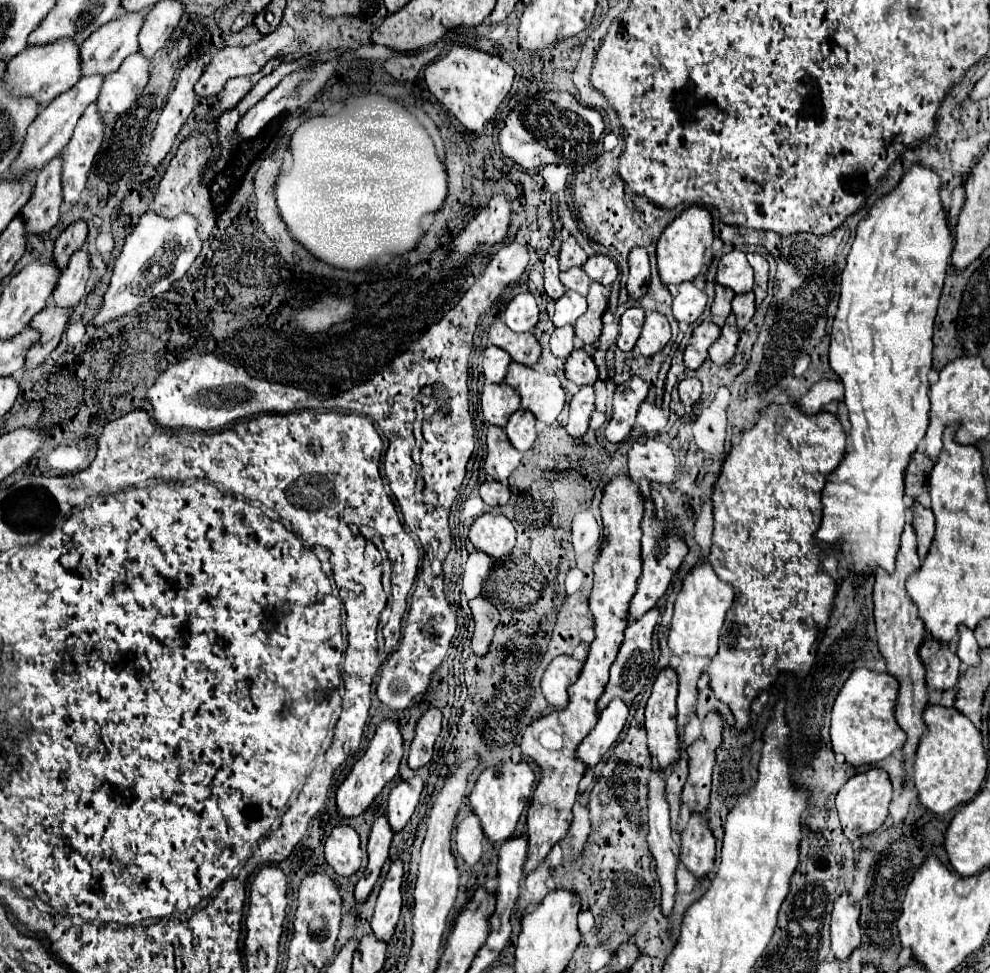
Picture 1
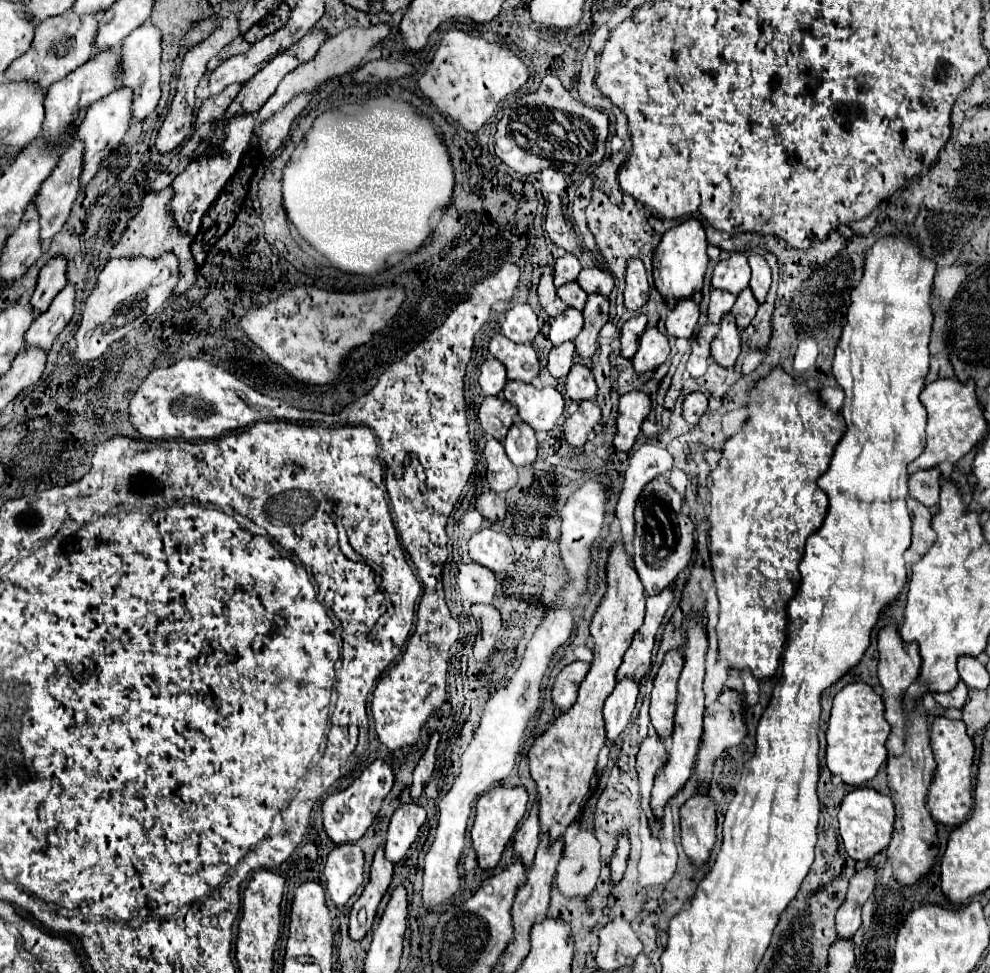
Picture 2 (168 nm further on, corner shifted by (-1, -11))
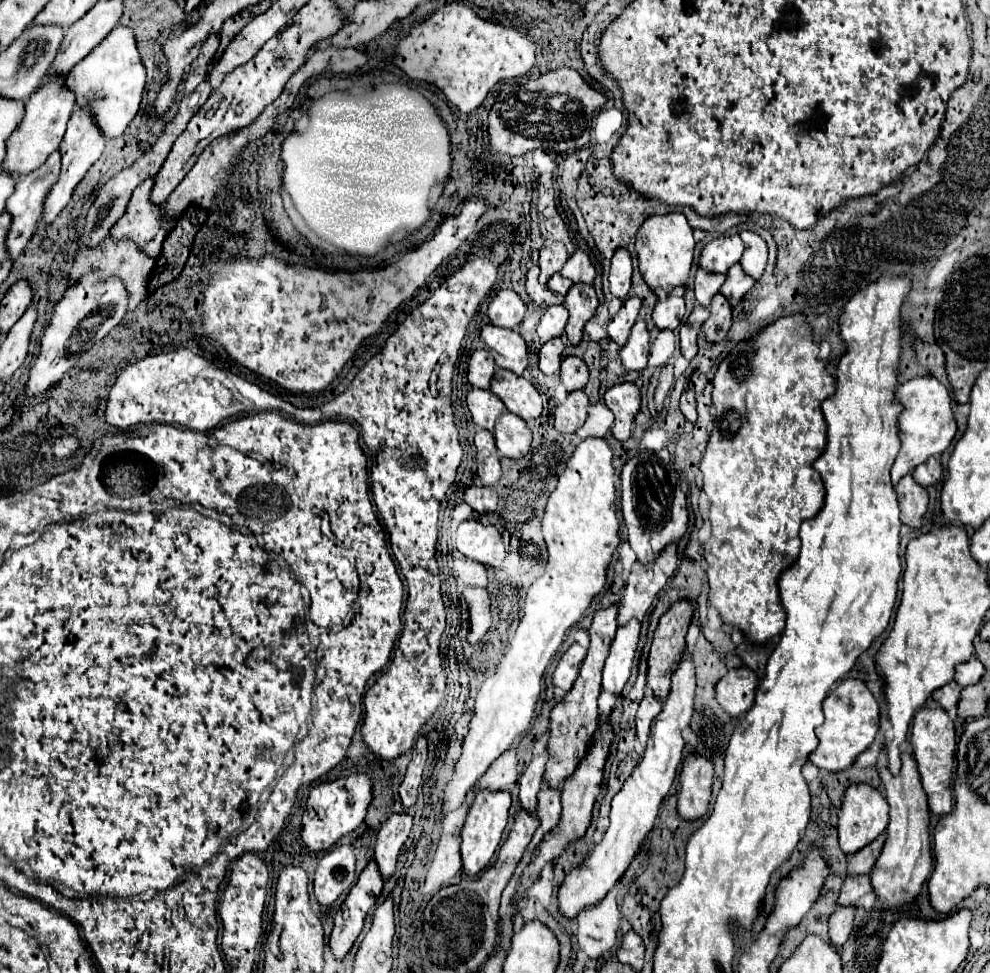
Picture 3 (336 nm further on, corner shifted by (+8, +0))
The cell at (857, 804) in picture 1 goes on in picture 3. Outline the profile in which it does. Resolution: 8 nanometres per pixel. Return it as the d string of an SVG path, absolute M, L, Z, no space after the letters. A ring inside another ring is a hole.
M851 785L845 791L843 805L839 811L839 823L837 823L839 843L841 843L843 853L847 853L847 855L857 853L865 845L869 845L871 841L875 841L887 825L889 825L889 805L877 789L873 789L869 785Z

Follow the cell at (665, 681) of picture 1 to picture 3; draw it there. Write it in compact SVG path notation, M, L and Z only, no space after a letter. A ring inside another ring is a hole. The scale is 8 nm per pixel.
M681 599L677 603L673 603L667 613L659 619L659 625L655 629L655 635L653 635L653 645L651 645L651 653L649 653L649 659L647 659L647 687L653 691L655 697L663 699L667 697L667 691L671 687L671 675L675 673L681 657L683 657L683 651L685 651L685 635L687 635L687 629L691 625L691 617L693 617L693 603L689 599Z

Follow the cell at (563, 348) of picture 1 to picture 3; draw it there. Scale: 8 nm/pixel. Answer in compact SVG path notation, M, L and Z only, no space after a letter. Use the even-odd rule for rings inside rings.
M559 337L547 341L541 349L539 349L539 369L545 375L551 375L555 371L559 371L561 365L561 353L563 353L563 341Z

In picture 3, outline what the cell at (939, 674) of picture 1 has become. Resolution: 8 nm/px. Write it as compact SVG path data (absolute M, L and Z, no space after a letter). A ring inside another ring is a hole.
M951 681L951 683L947 683L945 687L937 689L937 691L933 693L933 699L935 699L943 709L951 709L951 707L957 705L959 695L961 695L961 687L959 687L955 681Z

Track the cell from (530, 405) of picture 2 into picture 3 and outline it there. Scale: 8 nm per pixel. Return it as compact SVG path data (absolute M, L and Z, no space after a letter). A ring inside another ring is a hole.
M497 369L491 379L491 391L505 403L505 407L525 421L541 415L541 395L533 383L507 369Z

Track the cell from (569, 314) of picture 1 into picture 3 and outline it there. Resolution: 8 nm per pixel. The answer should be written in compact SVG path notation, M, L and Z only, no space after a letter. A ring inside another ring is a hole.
M563 305L549 307L541 315L541 321L537 325L539 339L545 343L545 341L551 341L553 337L561 337L563 329L565 329L565 323L567 323L567 309Z

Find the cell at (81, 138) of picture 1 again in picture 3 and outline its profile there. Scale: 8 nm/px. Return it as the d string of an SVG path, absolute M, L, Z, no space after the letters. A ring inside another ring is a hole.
M55 151L49 155L49 159L39 169L35 169L27 177L21 177L15 185L15 193L7 199L5 211L11 215L11 233L7 233L7 255L11 255L11 261L15 261L21 255L21 251L25 249L29 239L33 237L41 209L43 209L43 201L47 197L47 191L59 179L59 167L61 167L61 159L59 159L59 151Z

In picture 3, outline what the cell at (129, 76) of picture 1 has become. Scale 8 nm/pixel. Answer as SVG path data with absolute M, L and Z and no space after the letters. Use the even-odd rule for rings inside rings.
M75 111L67 123L67 131L65 131L65 137L59 145L59 153L61 153L61 175L59 175L59 181L51 187L51 191L47 193L47 201L43 203L43 215L39 219L41 225L49 225L53 223L53 219L65 209L65 205L69 203L71 199L71 193L73 189L77 187L77 183L83 179L83 175L89 171L89 167L101 157L103 153L103 147L105 147L105 139L101 135L101 131L97 129L93 117L87 113L87 111Z

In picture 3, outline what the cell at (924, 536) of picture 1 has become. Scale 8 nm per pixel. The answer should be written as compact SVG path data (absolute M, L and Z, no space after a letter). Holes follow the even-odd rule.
M905 475L895 485L895 493L897 493L899 507L901 507L901 523L919 529L921 519L929 505L927 491L923 487L919 487L919 483L915 483L915 479L911 475Z

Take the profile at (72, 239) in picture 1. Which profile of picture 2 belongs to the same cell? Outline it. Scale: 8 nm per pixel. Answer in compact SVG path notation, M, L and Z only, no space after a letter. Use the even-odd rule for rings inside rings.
M56 256L50 258L38 276L38 284L36 290L32 294L32 306L36 312L44 312L54 296L68 284L68 260L66 256Z

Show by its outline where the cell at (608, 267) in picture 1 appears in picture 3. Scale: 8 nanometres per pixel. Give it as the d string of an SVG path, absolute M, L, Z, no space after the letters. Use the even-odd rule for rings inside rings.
M575 251L559 273L563 277L571 279L573 283L593 283L593 279L595 279L595 267L591 265L585 251Z

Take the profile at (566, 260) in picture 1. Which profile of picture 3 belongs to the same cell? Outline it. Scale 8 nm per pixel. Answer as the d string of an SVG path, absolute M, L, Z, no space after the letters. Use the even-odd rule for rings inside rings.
M561 241L555 243L545 243L545 247L541 249L541 257L539 257L539 267L541 267L541 275L539 275L539 283L547 283L547 279L553 273L559 273L561 267L567 261L567 249Z

